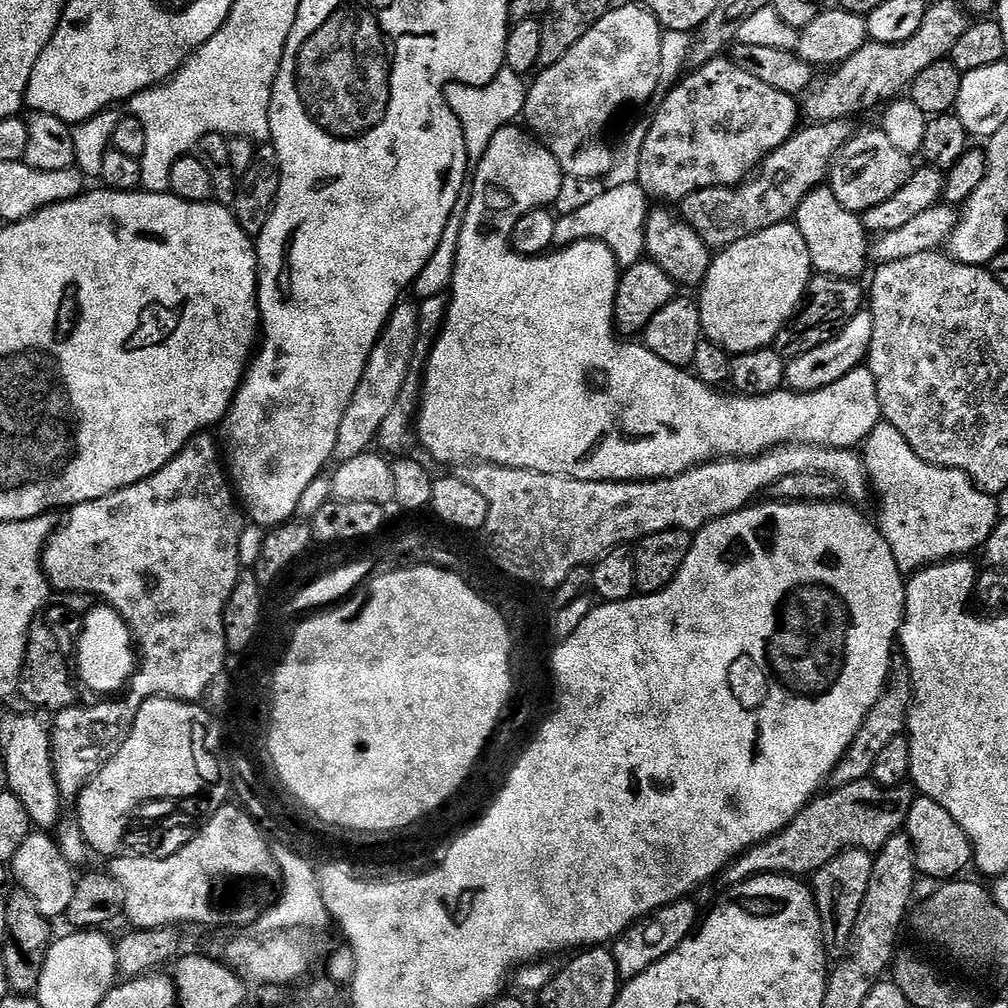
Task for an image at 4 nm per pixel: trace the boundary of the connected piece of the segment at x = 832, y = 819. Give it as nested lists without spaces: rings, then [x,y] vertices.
[[[869,778],[841,784],[832,791],[836,792],[829,796],[817,795],[781,832],[737,856],[722,873],[725,885],[735,886],[753,880],[755,876],[808,878],[822,870],[826,862],[851,848],[862,848],[875,854],[890,842],[892,836],[905,831],[914,803],[911,787],[883,788]]]

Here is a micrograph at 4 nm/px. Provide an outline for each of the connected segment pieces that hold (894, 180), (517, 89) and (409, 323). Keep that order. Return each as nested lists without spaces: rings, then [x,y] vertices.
[[[883,130],[857,131],[852,139],[845,142],[832,162],[830,187],[834,198],[838,198],[846,210],[863,214],[870,206],[878,206],[878,202],[884,202],[890,194],[906,186],[913,171],[913,157],[902,154],[902,150],[894,147]]]
[[[507,66],[494,79],[486,82],[486,86],[447,84],[444,87],[444,100],[450,106],[450,110],[454,110],[462,126],[462,138],[466,138],[469,165],[475,166],[482,154],[486,154],[486,146],[490,146],[490,138],[494,138],[498,130],[515,125],[523,117],[528,90],[529,85],[525,77]]]
[[[407,302],[397,304],[388,323],[384,325],[374,350],[370,350],[362,382],[358,382],[358,390],[354,390],[354,398],[350,398],[346,414],[342,414],[342,426],[338,426],[338,442],[334,453],[337,461],[358,458],[358,454],[369,451],[377,443],[379,427],[389,417],[390,410],[405,385],[407,375],[410,374],[411,364],[417,359],[416,343],[419,340],[419,310]]]

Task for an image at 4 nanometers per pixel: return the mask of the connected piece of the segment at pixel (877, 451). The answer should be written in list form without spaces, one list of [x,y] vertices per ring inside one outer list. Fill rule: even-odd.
[[[883,422],[876,424],[874,430],[862,441],[864,465],[868,471],[868,482],[874,496],[880,499],[880,533],[890,546],[890,554],[894,554],[894,562],[898,562],[901,572],[911,574],[927,568],[929,564],[939,564],[953,558],[964,558],[975,550],[983,549],[998,523],[996,496],[984,492],[972,483],[965,472],[953,468],[939,468],[930,462],[922,462],[914,450],[910,450],[910,442],[894,430],[892,424]]]

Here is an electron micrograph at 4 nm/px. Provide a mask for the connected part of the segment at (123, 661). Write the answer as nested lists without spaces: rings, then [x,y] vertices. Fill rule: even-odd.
[[[105,604],[90,608],[85,616],[87,617],[78,638],[76,660],[74,656],[75,667],[76,664],[78,666],[77,677],[79,681],[81,678],[86,687],[96,692],[116,692],[110,695],[121,693],[129,685],[136,665],[135,645],[128,624]]]

